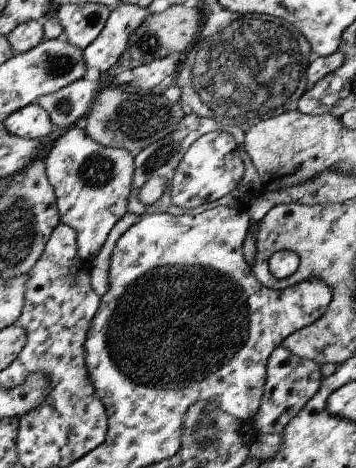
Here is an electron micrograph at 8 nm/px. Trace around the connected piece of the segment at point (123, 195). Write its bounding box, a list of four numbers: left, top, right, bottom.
[43,126,135,262]

